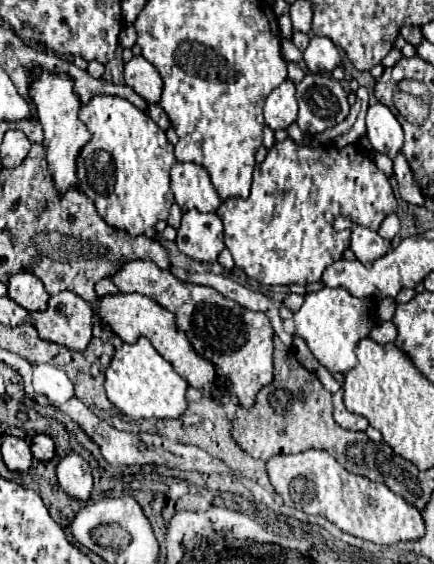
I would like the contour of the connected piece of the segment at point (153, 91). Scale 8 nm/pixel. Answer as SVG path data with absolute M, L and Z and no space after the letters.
M134 56L126 68L124 68L124 80L128 86L134 88L136 94L140 94L144 100L148 102L160 102L162 96L162 76L158 74L158 70L144 60L142 56Z

